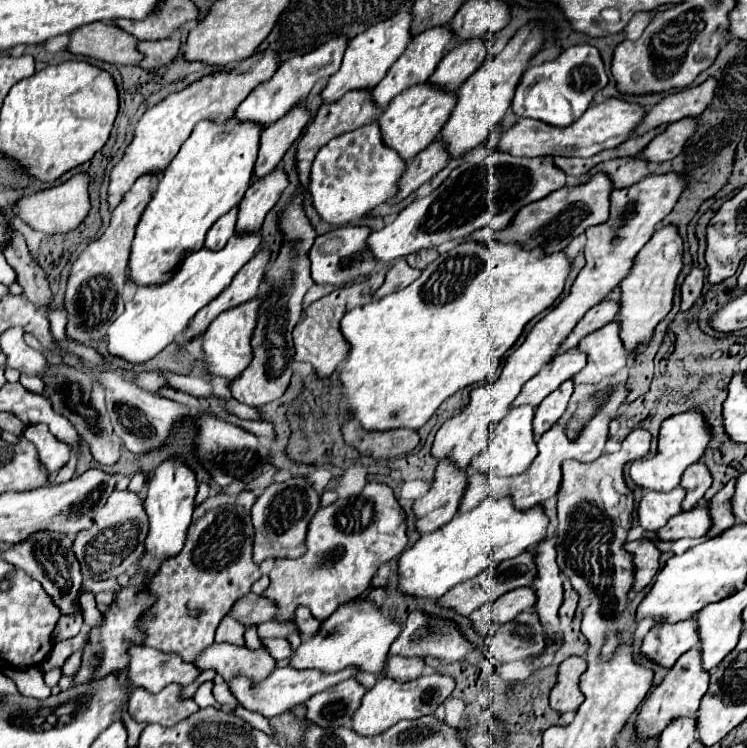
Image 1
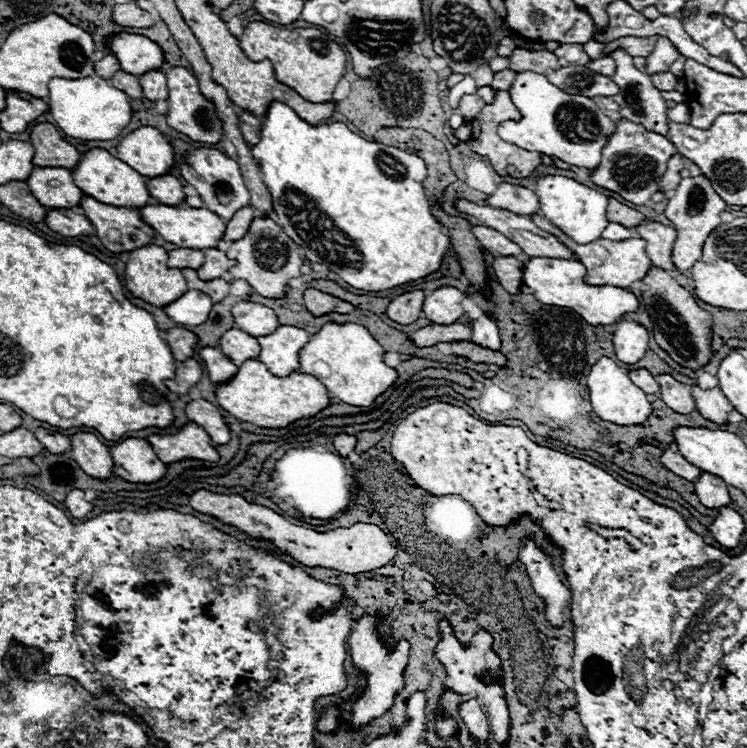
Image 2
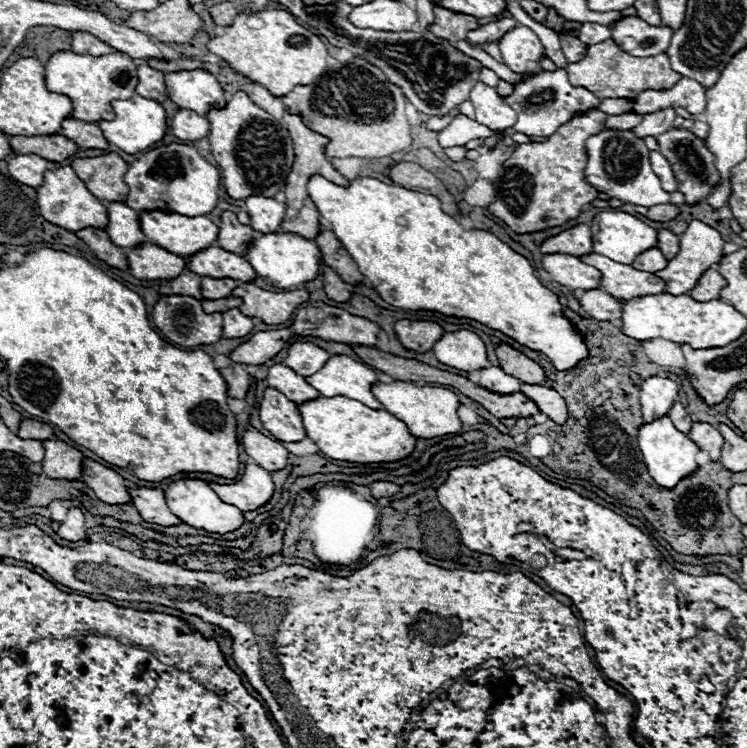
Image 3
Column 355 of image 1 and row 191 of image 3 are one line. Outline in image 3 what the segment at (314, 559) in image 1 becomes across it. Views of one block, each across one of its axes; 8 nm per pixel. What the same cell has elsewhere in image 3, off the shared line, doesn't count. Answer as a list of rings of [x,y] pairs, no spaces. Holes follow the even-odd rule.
[[[590,110],[586,116],[576,116],[570,124],[558,128],[548,142],[520,144],[504,162],[498,180],[494,182],[496,200],[490,206],[490,214],[500,218],[516,234],[556,228],[578,218],[582,206],[592,204],[598,198],[598,190],[584,178],[584,168],[588,162],[586,140],[602,130],[602,116],[606,114]]]

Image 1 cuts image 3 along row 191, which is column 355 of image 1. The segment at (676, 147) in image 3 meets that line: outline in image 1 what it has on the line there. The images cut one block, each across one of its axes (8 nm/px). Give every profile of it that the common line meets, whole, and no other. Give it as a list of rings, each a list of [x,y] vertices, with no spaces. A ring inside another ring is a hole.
[[[350,678],[324,692],[314,694],[306,704],[308,720],[320,728],[340,728],[352,720],[352,714],[360,708],[366,688]]]

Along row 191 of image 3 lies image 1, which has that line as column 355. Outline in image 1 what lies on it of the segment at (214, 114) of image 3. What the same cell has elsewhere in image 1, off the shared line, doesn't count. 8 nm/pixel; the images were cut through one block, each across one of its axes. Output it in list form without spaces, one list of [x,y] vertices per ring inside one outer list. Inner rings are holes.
[[[342,226],[342,228],[334,228],[334,230],[318,236],[314,246],[308,252],[314,282],[346,286],[346,284],[352,284],[360,276],[368,276],[368,274],[376,272],[378,260],[368,250],[368,244],[366,244],[370,234],[372,234],[372,230],[368,226]]]

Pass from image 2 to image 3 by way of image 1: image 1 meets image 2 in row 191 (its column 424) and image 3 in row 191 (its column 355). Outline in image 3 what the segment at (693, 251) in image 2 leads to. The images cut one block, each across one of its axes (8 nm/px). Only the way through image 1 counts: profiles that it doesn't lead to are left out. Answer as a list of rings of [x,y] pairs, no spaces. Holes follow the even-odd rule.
[[[720,184],[714,192],[712,192],[712,196],[708,198],[708,204],[710,206],[714,206],[714,208],[720,208],[720,206],[724,206],[726,202],[728,202],[728,198],[730,198],[730,186],[726,184]]]

